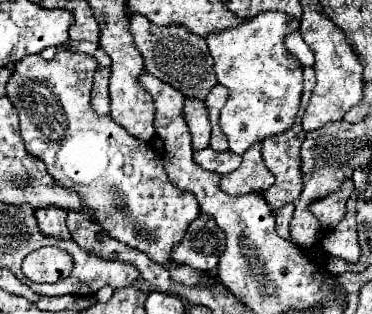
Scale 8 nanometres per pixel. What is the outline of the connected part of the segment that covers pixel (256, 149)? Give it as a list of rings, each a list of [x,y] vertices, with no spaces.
[[[255,142],[245,154],[237,170],[221,178],[221,189],[231,196],[267,190],[273,184],[273,174],[267,170],[261,156],[263,142]]]

